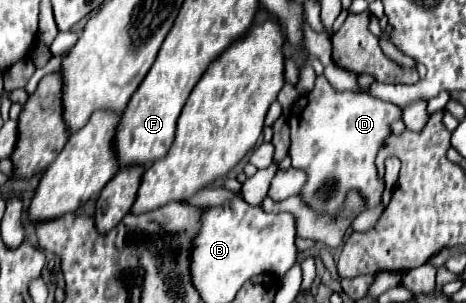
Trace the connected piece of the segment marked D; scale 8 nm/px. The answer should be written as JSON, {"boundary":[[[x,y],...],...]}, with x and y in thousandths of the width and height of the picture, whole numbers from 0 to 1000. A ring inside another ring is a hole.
{"boundary":[[[685,251],[672,304],[646,317],[620,383],[624,541],[659,574],[659,601],[642,634],[646,660],[680,706],[723,713],[745,640],[766,627],[783,660],[783,686],[805,686],[826,620],[809,587],[805,515],[826,449],[839,442],[835,409],[852,389],[861,389],[856,350],[779,304],[719,297],[697,251]]]}

